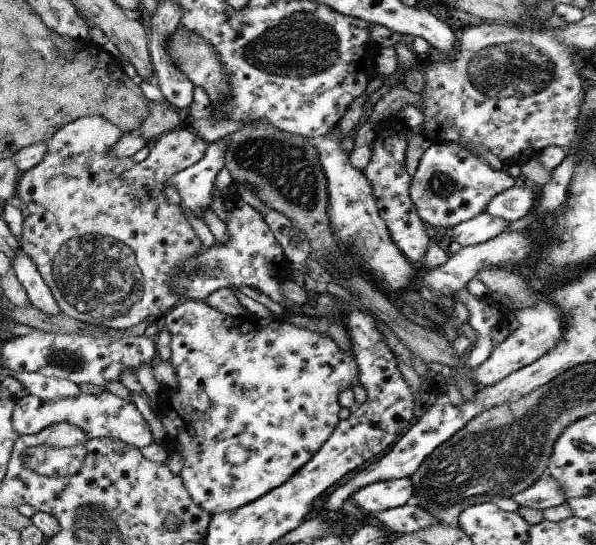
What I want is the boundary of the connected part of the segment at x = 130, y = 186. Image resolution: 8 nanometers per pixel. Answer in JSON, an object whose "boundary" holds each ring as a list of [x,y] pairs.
{"boundary":[[[100,116],[81,117],[63,125],[47,142],[45,156],[29,170],[21,174],[16,184],[16,206],[21,210],[23,216],[23,230],[20,235],[20,248],[33,261],[37,267],[41,278],[50,288],[53,298],[57,301],[59,308],[67,316],[80,320],[87,324],[100,325],[102,328],[131,328],[134,324],[139,324],[144,320],[160,321],[168,311],[182,301],[182,296],[178,295],[172,285],[174,277],[178,274],[178,269],[188,259],[195,259],[206,248],[201,243],[199,236],[187,221],[183,213],[182,204],[173,204],[164,193],[168,180],[181,172],[183,169],[193,166],[204,157],[208,143],[186,124],[179,128],[165,133],[150,145],[150,153],[142,162],[134,162],[131,157],[118,157],[112,150],[119,142],[124,132],[112,122]]]}

